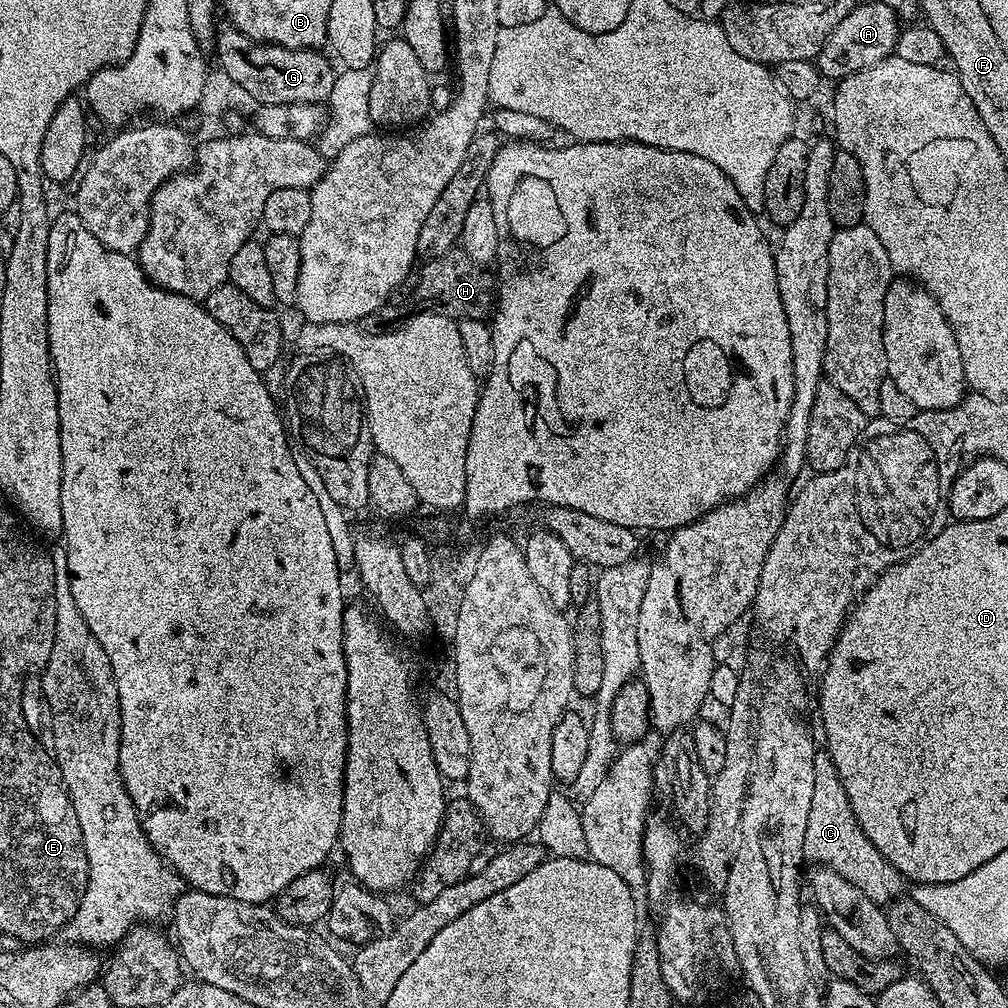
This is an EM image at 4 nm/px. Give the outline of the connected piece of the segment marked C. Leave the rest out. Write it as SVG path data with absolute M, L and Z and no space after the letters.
M827 750L817 751L814 758L814 795L810 801L810 818L806 818L806 838L804 839L804 854L809 861L834 870L846 878L846 882L854 882L866 898L877 902L891 902L901 895L906 888L904 875L878 852L878 846L866 838L862 826L858 826L858 818L854 818L854 810L850 806L850 798L846 798L846 786L842 786L842 778L834 768L834 762Z

